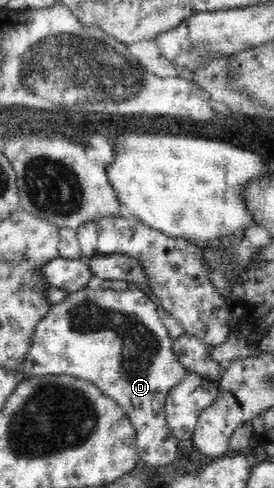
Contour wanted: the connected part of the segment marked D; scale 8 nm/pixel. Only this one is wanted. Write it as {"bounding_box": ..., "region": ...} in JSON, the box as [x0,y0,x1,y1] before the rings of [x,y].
{"bounding_box":[19,285,187,470],"region":[[[87,285],[84,289],[79,291],[69,292],[69,295],[67,295],[63,301],[57,302],[49,308],[45,318],[37,325],[33,339],[31,339],[31,345],[29,345],[29,351],[27,351],[25,361],[23,361],[19,371],[22,378],[48,375],[68,375],[94,383],[102,394],[113,399],[126,412],[126,417],[130,419],[130,422],[136,431],[135,444],[138,456],[142,463],[146,463],[148,469],[155,470],[157,467],[169,465],[171,461],[177,457],[179,440],[176,439],[173,435],[172,429],[166,424],[165,403],[167,403],[167,397],[169,397],[169,390],[174,385],[177,385],[178,381],[181,381],[185,377],[187,370],[177,359],[176,353],[173,351],[173,340],[170,338],[166,326],[161,322],[157,301],[153,297],[149,297],[145,293],[145,289],[115,292],[111,289],[91,289],[91,285]]]}

